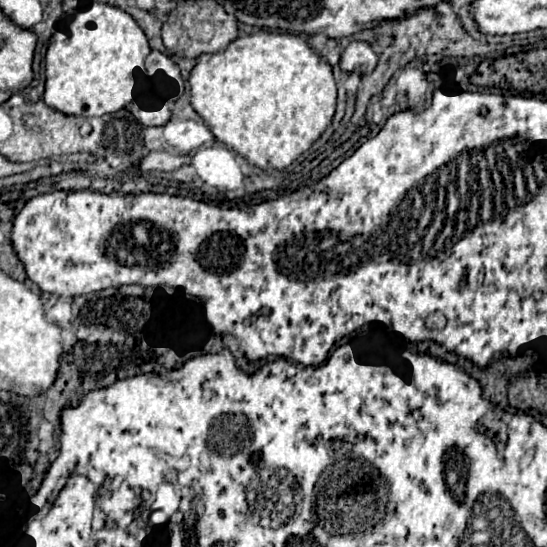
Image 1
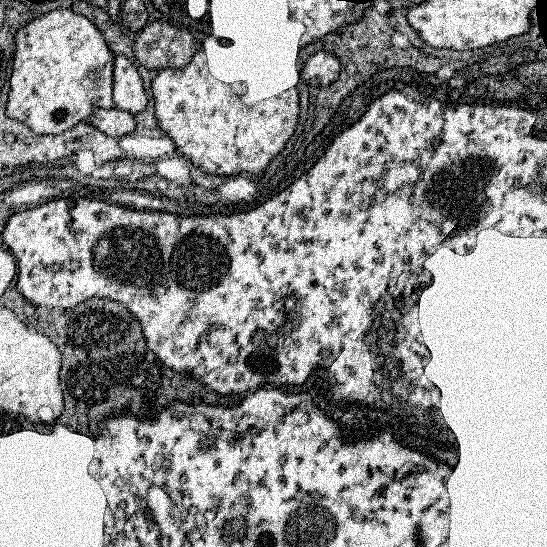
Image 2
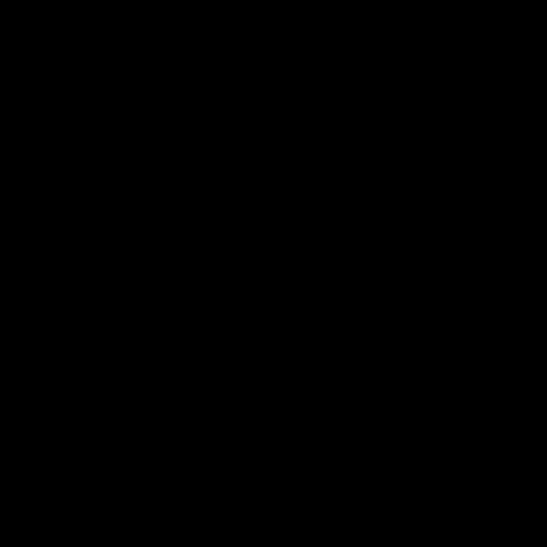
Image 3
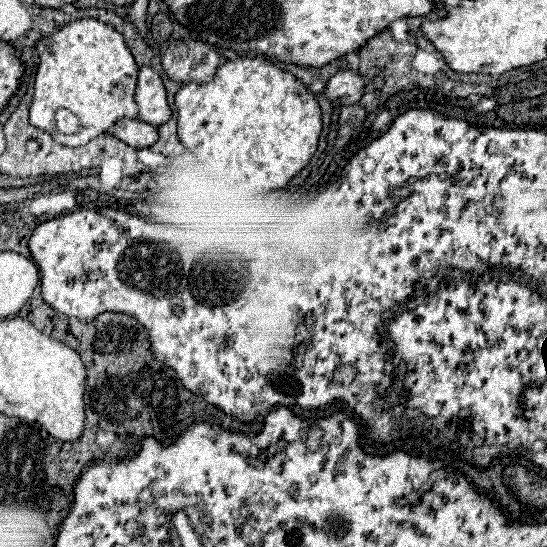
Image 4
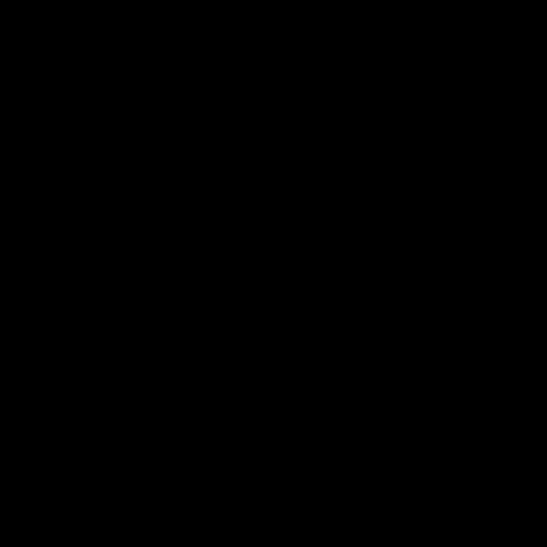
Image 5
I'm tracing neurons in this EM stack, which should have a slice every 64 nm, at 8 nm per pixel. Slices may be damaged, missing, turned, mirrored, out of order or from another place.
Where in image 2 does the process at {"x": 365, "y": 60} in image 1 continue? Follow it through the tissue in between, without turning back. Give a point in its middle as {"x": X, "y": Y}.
{"x": 322, "y": 69}

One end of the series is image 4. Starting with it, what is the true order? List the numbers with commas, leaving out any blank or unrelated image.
4, 2, 1

